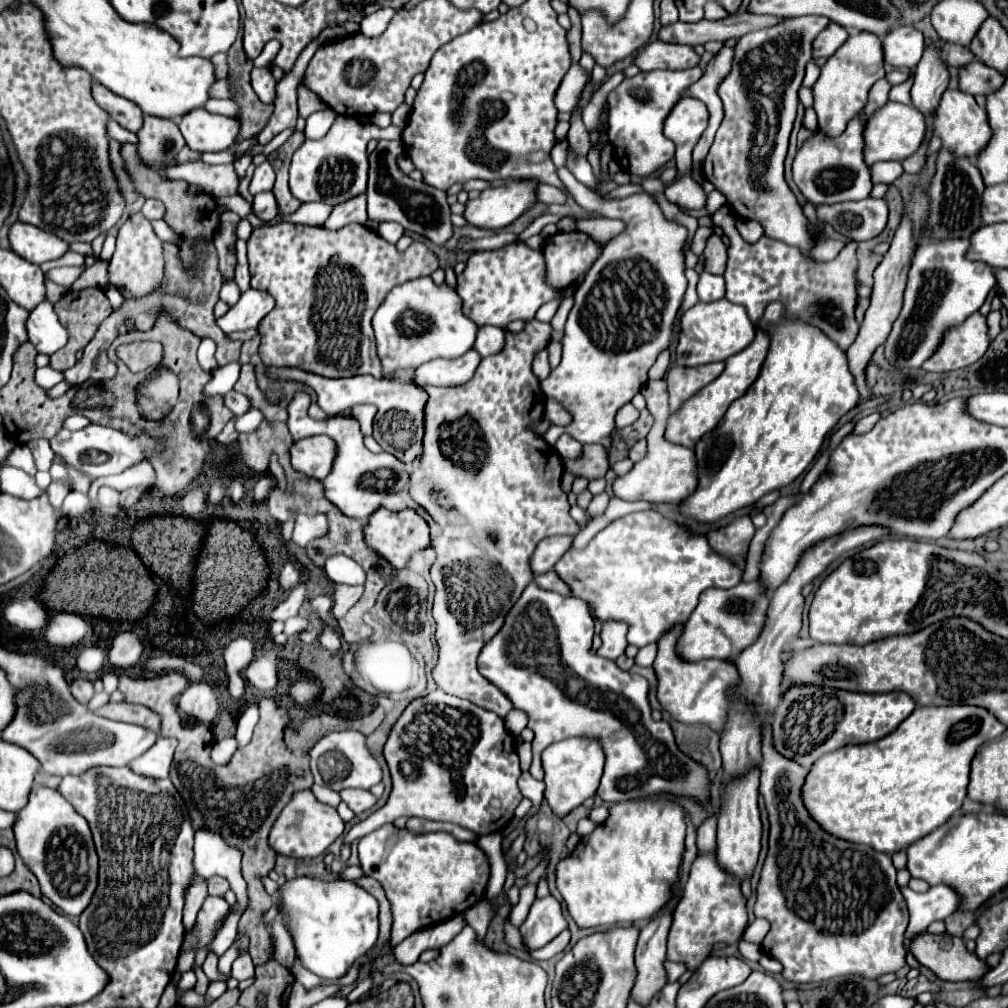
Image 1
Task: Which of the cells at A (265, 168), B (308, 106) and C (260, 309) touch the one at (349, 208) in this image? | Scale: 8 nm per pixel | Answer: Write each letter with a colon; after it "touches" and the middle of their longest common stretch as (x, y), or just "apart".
A: apart
B: apart
C: apart

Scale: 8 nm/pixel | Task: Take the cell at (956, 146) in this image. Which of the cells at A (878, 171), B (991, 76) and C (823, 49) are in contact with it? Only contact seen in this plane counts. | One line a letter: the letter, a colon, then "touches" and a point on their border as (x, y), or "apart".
A: apart
B: touches (966, 93)
C: apart

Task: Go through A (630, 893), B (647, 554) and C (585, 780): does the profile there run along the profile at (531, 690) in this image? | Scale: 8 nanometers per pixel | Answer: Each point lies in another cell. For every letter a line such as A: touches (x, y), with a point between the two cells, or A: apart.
A: touches (637, 797)
B: touches (579, 598)
C: touches (548, 746)

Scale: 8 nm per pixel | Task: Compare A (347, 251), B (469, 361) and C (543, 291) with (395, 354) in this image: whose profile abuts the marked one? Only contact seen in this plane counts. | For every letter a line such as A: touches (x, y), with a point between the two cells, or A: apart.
A: touches (373, 329)
B: touches (440, 357)
C: touches (461, 303)

